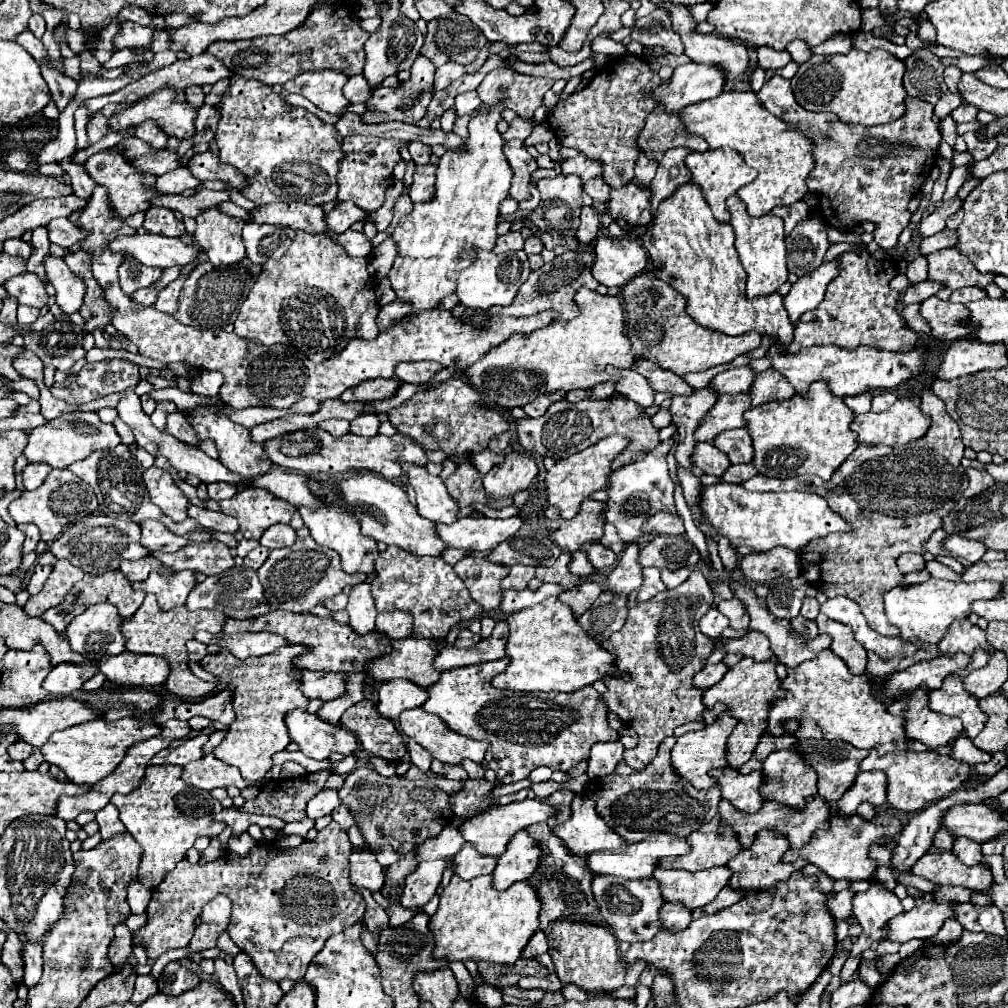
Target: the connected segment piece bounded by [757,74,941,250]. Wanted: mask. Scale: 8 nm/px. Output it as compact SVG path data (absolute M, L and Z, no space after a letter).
M777 74L763 84L757 100L773 116L795 124L811 140L815 168L807 176L807 188L819 194L823 220L839 230L853 230L863 220L871 220L877 228L885 228L885 232L873 234L875 242L885 250L893 248L901 230L910 222L907 204L917 194L913 182L925 182L935 166L941 132L933 120L933 104L907 96L905 114L895 122L871 128L843 124L831 112L815 114L801 108L793 98L789 80Z

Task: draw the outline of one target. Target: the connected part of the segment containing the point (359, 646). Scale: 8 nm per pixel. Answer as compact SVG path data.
M275 610L251 620L233 620L227 618L223 624L225 634L235 632L273 632L283 636L289 644L305 646L305 652L299 654L293 664L297 668L307 670L323 670L323 672L363 672L365 662L377 658L385 652L391 652L391 640L377 630L361 636L353 632L351 626L343 626L331 618L317 618L313 614L291 614L285 610Z

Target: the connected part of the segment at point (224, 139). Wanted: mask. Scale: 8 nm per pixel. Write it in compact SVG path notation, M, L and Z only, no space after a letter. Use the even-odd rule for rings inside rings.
M231 76L231 90L223 96L223 100L217 106L221 120L217 128L217 146L219 146L219 158L239 168L243 176L247 176L247 188L243 188L243 196L251 202L263 206L269 202L279 200L299 200L309 204L323 204L337 198L337 172L339 172L339 158L341 148L337 142L337 130L333 124L321 122L315 114L309 114L307 110L299 106L289 106L281 94L275 94L271 86L249 80L241 76Z

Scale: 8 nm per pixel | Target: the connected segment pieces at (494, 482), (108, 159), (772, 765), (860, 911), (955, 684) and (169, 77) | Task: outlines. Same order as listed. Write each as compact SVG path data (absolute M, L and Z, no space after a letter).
M507 454L505 462L495 466L485 478L483 488L489 502L499 502L517 492L529 488L531 480L537 476L539 468L529 454Z
M103 150L99 154L93 154L91 158L87 158L83 162L83 168L87 170L87 174L95 180L95 184L101 184L107 188L109 194L109 204L111 204L111 214L115 218L127 218L135 212L143 212L149 208L149 200L153 196L159 196L159 192L155 190L155 176L153 174L141 174L135 172L129 162L123 158L123 154L113 152L113 150Z
M793 748L771 752L763 762L763 776L763 800L775 800L779 804L787 804L789 808L803 808L803 804L807 804L807 798L817 794L817 774Z
M875 878L869 880L865 892L853 896L853 916L871 940L881 940L885 924L899 912L903 912L901 900L893 892L887 892L883 884L875 884Z
M947 676L939 690L929 692L929 708L949 716L959 716L963 720L963 730L971 740L983 730L987 722L987 716L977 706L977 698L969 696L961 678L955 676Z
M199 54L199 56L191 56L191 58L187 58L187 60L177 60L177 62L173 62L173 64L167 66L167 68L149 72L149 74L145 74L143 78L139 78L137 82L131 82L131 84L127 84L125 88L121 88L121 90L117 90L117 92L113 92L113 94L99 96L99 98L91 98L91 100L85 102L85 106L87 106L87 110L93 114L93 112L101 110L101 108L107 106L107 104L131 104L131 102L143 100L143 98L151 96L151 92L155 92L155 90L159 90L159 88L187 90L187 88L191 88L191 86L215 84L215 82L219 82L219 80L223 80L223 78L229 78L229 76L231 76L231 72L229 72L219 60L215 60L215 56L211 56L211 54Z

